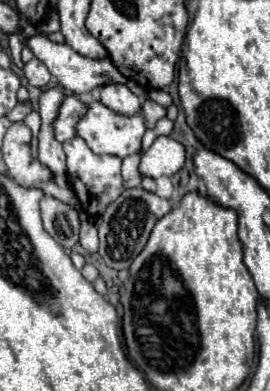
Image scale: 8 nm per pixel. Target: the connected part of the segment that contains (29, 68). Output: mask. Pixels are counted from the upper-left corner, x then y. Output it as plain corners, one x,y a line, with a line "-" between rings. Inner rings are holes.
36,57
32,61
28,61
28,63
24,63
24,69
22,71
24,71
28,83
34,85
34,87
40,87
42,89
42,87
46,87
52,81
52,75
50,75
48,67
42,61
38,61

